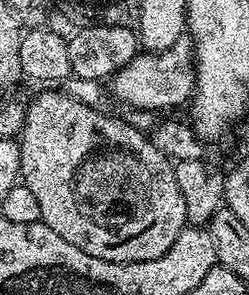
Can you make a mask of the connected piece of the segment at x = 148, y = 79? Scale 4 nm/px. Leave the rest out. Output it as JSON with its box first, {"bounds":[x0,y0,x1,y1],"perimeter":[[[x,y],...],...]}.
{"bounds":[111,36,196,113],"perimeter":[[[180,36],[170,50],[149,53],[138,52],[134,59],[111,77],[112,92],[129,109],[146,110],[150,113],[168,110],[191,101],[196,87],[195,48],[192,37]]]}

